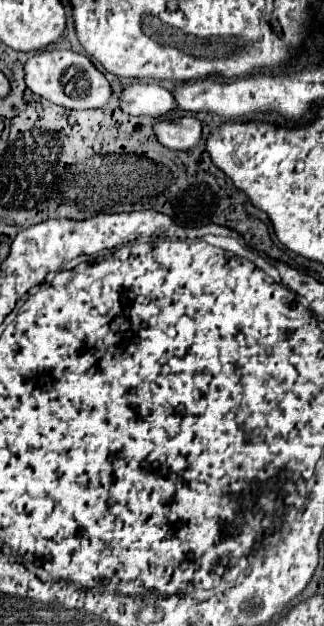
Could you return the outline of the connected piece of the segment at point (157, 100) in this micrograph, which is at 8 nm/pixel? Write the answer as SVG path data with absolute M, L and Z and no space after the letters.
M134 82L126 84L120 108L132 116L150 116L150 118L162 118L172 110L178 110L176 98L172 92L158 84L144 84Z

